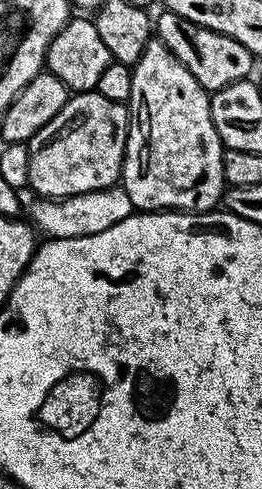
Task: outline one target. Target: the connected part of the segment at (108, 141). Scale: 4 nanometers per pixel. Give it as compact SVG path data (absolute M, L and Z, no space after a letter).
M98 92L78 93L69 96L67 103L27 141L30 151L30 179L28 184L31 192L36 192L44 199L73 197L86 191L113 188L121 180L124 171L124 152L128 138L128 107L123 101L106 99Z

